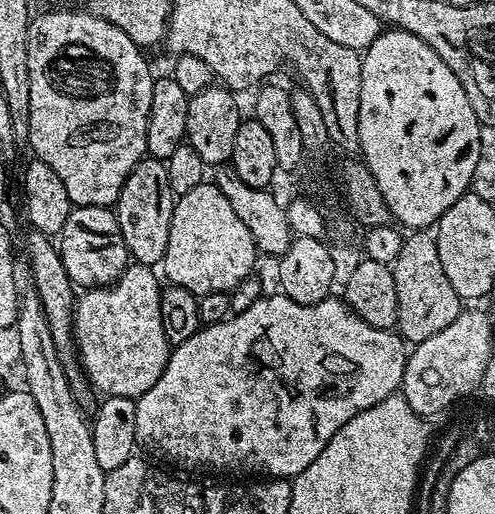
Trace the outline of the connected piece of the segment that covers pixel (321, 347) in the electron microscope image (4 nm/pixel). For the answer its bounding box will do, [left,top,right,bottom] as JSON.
[135,292,409,480]

